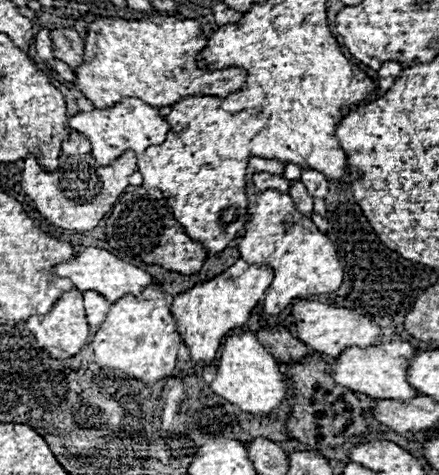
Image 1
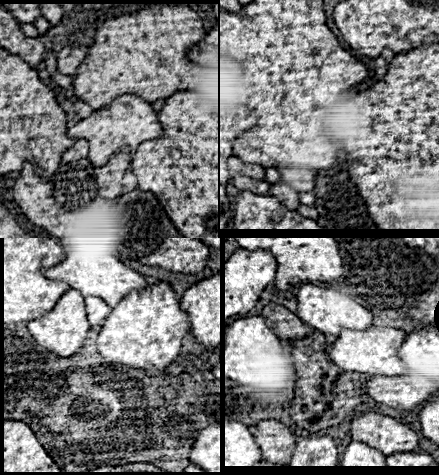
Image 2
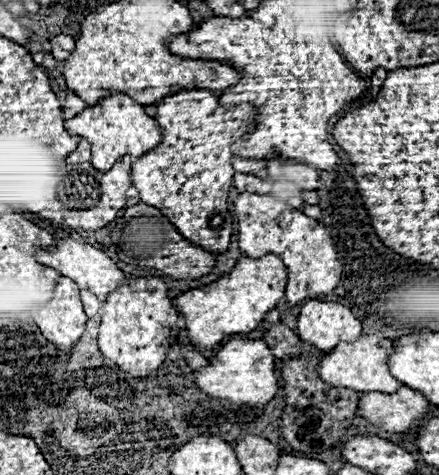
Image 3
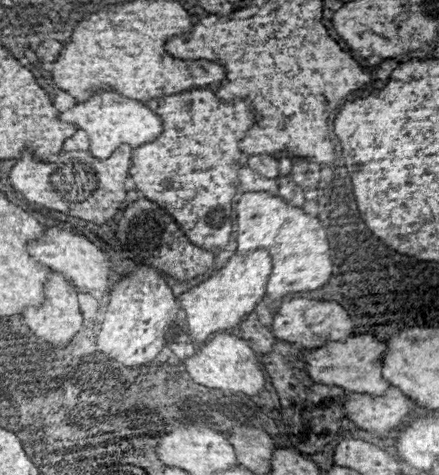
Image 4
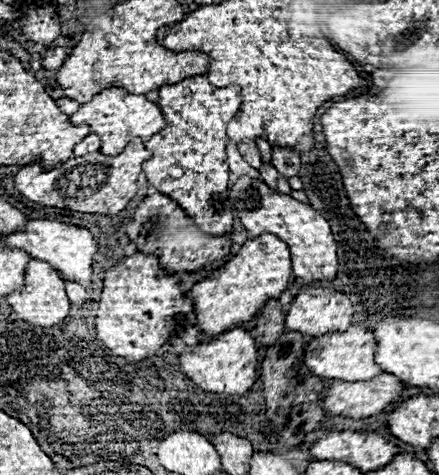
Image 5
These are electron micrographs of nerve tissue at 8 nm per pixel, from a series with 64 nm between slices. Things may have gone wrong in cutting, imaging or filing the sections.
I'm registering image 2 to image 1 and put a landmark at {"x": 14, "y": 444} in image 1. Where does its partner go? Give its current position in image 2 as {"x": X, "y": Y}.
{"x": 11, "y": 442}

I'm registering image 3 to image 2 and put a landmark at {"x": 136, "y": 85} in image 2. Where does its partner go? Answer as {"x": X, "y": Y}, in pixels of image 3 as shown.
{"x": 127, "y": 82}

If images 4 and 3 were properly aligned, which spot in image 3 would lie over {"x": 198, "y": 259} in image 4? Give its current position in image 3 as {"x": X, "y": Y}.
{"x": 200, "y": 258}

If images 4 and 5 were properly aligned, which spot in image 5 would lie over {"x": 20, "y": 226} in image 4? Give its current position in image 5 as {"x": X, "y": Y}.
{"x": 14, "y": 224}

